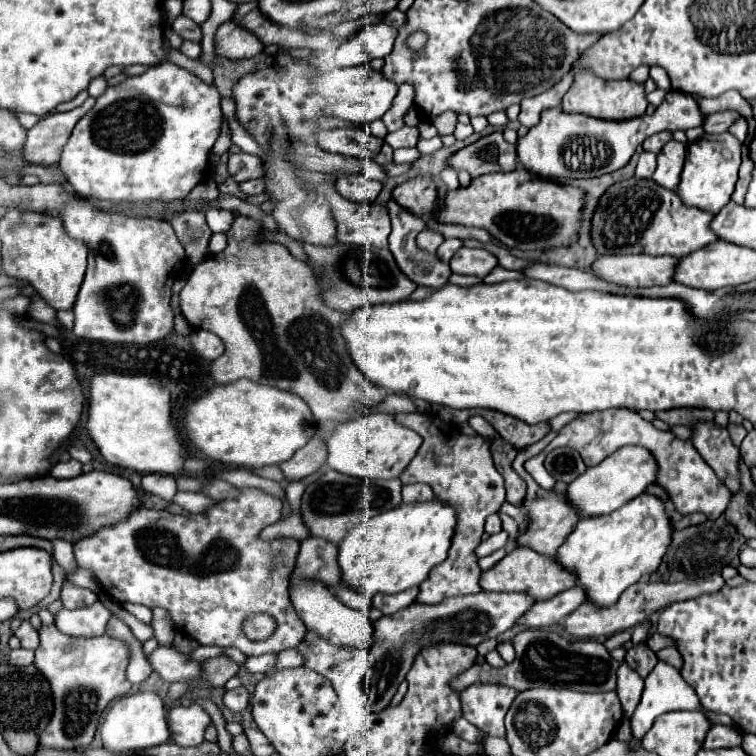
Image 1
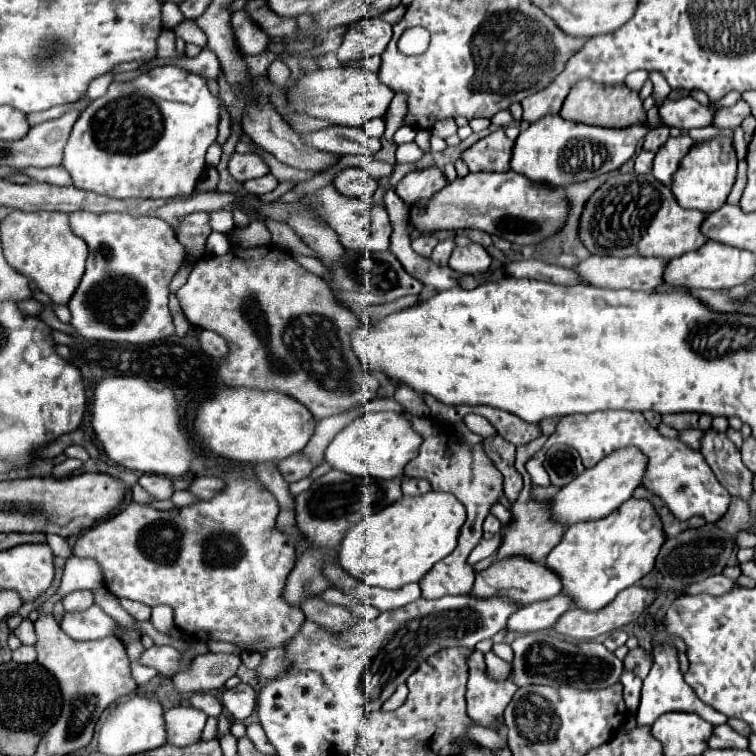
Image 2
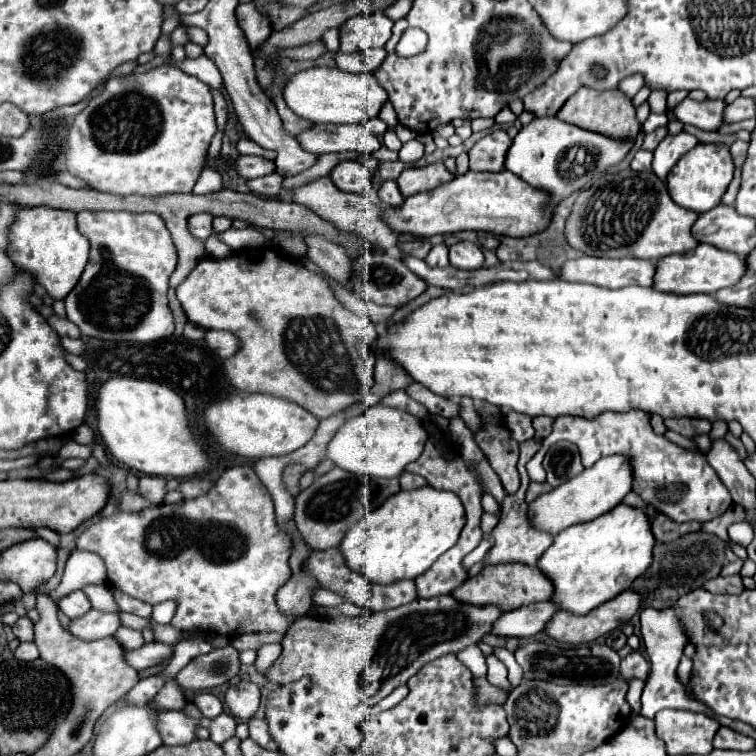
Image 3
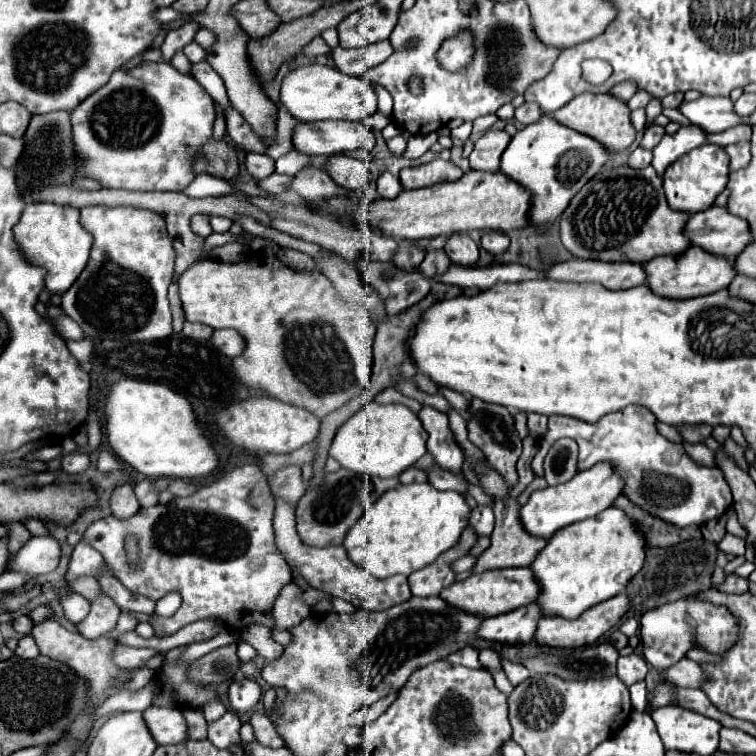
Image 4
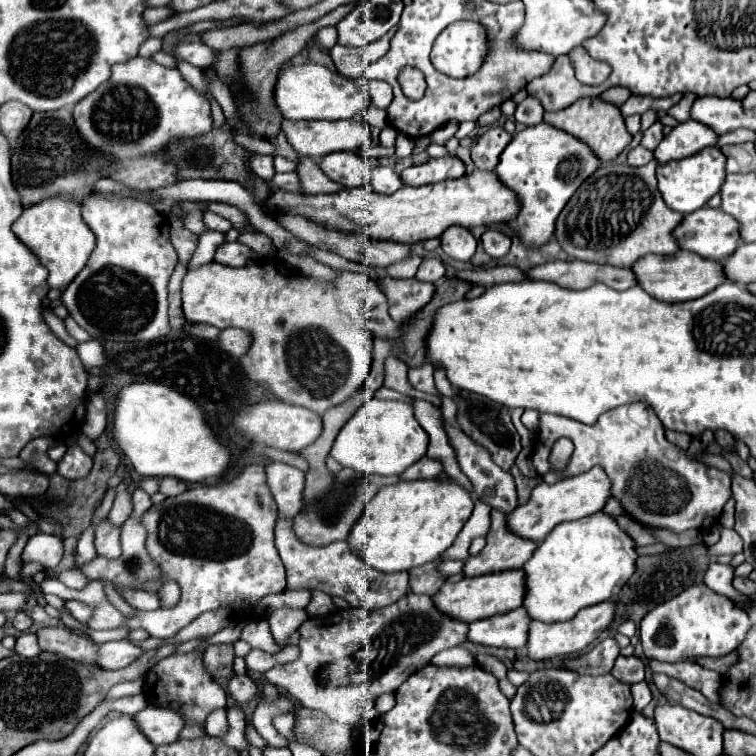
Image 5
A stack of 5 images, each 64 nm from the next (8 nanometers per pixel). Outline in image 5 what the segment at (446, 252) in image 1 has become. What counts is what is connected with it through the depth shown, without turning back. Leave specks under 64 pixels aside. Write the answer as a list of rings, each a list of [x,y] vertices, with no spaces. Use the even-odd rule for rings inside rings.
[[[430,256],[430,258],[422,260],[416,278],[422,280],[422,282],[438,282],[438,280],[444,278],[444,274],[446,274],[444,260],[440,260],[436,256]]]

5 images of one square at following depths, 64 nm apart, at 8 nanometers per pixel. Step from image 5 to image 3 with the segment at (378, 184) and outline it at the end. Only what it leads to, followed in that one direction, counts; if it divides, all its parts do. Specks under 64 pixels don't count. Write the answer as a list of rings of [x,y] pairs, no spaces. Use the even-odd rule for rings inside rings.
[[[388,180],[388,182],[382,184],[378,196],[380,196],[380,200],[382,200],[386,206],[400,206],[400,202],[404,200],[402,194],[400,194],[400,190],[398,190],[398,184],[392,182],[392,180]]]

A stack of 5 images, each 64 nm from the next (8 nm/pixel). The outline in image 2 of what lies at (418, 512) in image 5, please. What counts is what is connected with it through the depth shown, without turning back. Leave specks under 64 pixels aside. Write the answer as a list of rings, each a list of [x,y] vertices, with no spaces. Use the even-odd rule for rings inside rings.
[[[428,492],[424,496],[400,498],[378,514],[364,518],[346,532],[338,546],[340,566],[366,586],[398,590],[420,578],[456,548],[458,532],[464,524],[464,506],[452,494]]]

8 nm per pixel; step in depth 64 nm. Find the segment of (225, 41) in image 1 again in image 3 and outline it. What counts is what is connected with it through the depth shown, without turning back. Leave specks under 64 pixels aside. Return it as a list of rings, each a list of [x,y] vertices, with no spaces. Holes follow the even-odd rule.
[[[252,2],[240,4],[240,6],[236,8],[236,20],[238,20],[240,28],[244,30],[246,42],[248,42],[248,46],[250,46],[252,52],[256,52],[258,46],[260,46],[262,42],[266,42],[268,36],[272,34],[272,26],[270,26],[268,18],[262,16]]]

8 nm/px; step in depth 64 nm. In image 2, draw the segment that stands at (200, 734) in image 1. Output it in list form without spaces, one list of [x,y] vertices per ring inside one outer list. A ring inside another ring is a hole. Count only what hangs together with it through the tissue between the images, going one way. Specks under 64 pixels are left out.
[[[174,706],[164,714],[168,744],[190,746],[202,738],[207,715],[192,706]]]

